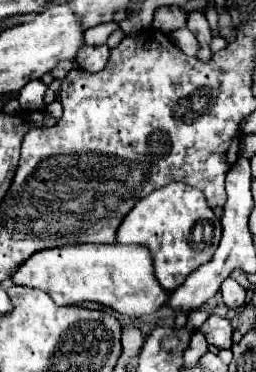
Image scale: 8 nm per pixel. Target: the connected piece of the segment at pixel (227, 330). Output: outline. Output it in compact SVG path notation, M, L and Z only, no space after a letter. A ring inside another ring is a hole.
M211 315L201 327L199 327L207 341L219 349L229 349L231 347L231 335L233 335L233 327L225 317L219 315Z

